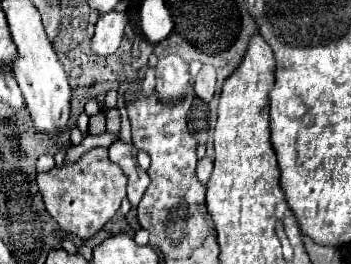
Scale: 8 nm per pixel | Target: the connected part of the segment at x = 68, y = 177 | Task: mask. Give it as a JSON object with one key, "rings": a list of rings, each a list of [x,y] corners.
{"rings":[[[95,148],[73,166],[53,168],[47,174],[39,174],[37,184],[47,212],[57,220],[57,224],[67,234],[87,240],[95,236],[119,210],[121,200],[125,198],[127,178],[121,168],[109,160],[105,148]]]}

